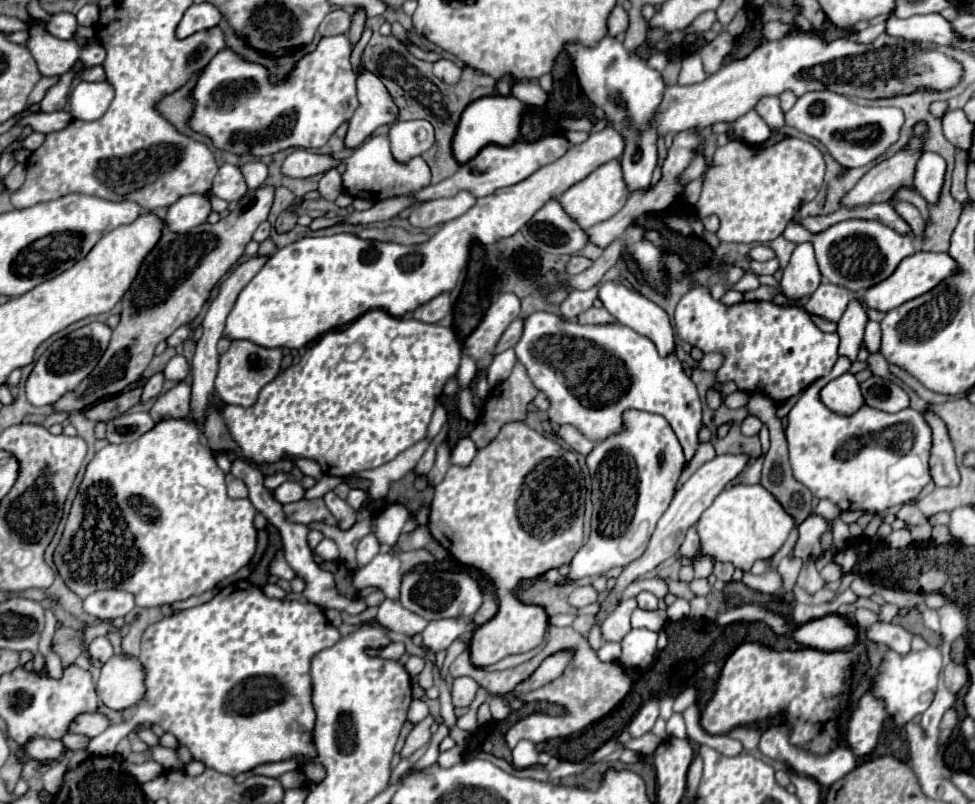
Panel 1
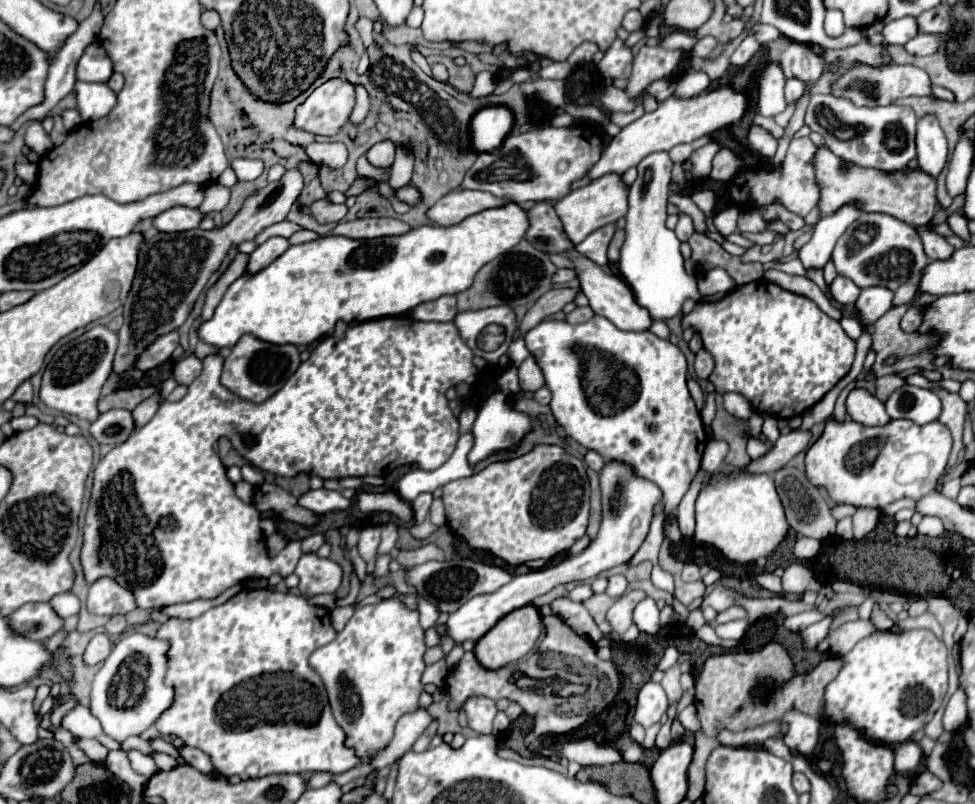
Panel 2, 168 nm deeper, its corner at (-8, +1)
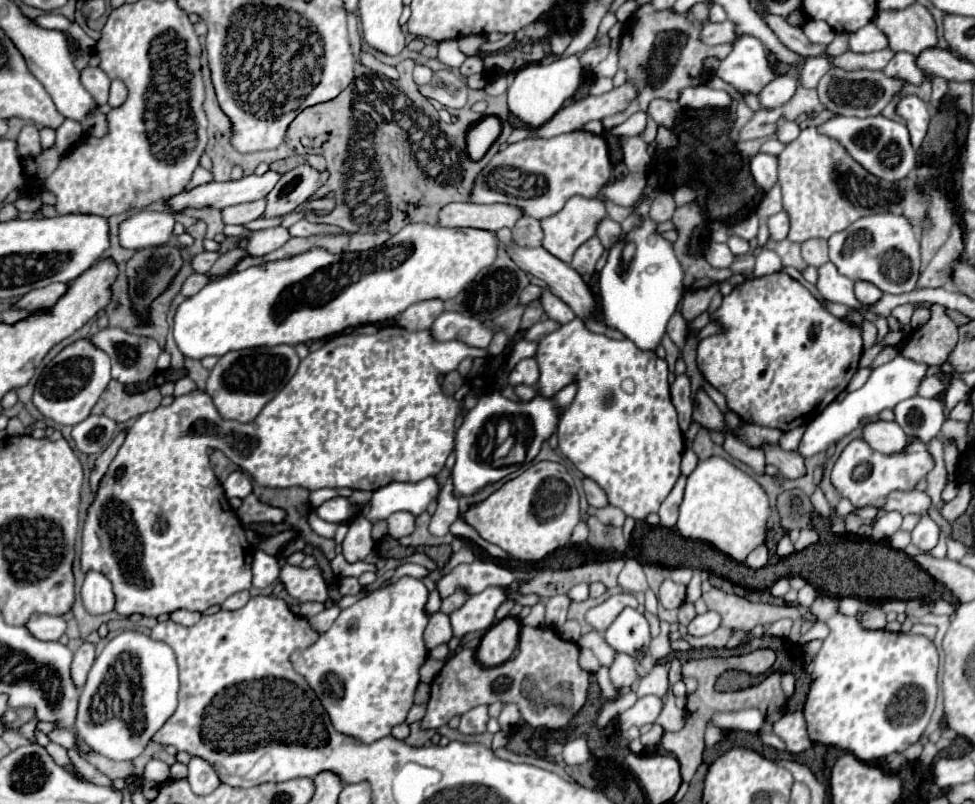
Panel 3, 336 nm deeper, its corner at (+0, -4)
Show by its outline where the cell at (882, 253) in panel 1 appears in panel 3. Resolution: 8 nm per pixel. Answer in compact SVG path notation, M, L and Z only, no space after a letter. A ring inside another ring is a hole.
M881 213L857 219L849 229L843 229L829 237L829 261L837 271L853 281L869 281L883 293L907 293L913 291L919 279L919 239L909 221L901 215Z

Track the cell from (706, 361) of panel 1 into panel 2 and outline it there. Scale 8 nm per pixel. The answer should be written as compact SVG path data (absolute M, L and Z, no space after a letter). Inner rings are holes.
M699 350L697 358L695 358L695 374L699 380L707 380L709 374L713 372L713 358L709 356L707 350Z

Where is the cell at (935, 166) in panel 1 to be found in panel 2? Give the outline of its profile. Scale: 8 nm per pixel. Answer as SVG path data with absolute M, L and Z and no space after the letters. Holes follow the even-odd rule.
M933 114L917 120L917 160L923 172L937 176L947 164L947 140Z

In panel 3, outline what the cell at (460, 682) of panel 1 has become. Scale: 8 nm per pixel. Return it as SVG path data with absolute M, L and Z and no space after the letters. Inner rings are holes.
M479 705L473 707L471 711L461 715L461 723L459 723L459 731L463 735L473 735L473 733L483 733L487 727L489 715L487 715L487 705Z

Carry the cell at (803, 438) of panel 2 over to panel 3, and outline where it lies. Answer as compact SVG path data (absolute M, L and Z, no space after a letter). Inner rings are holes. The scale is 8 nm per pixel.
M897 355L893 361L889 361L889 363L881 365L881 367L875 367L873 373L871 373L871 377L869 377L869 381L861 389L847 393L847 397L841 403L837 403L837 401L829 403L823 409L823 413L817 415L807 425L807 431L803 433L803 439L799 443L797 453L801 457L811 457L811 455L815 455L819 451L825 451L831 443L839 441L841 437L845 437L847 433L851 433L855 427L861 427L863 423L877 419L883 409L893 409L899 401L917 395L917 387L923 381L927 369L929 369L927 365L909 361L903 355Z

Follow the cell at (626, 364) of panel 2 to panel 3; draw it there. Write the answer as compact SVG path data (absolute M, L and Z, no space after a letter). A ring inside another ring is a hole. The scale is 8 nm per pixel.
M579 317L543 337L537 343L535 359L539 363L537 391L543 397L553 397L565 385L577 383L575 399L559 413L557 419L561 453L571 459L585 477L591 477L605 489L611 505L621 507L635 521L643 521L647 515L657 513L681 475L681 457L685 449L677 409L671 403L667 361L657 357L655 351L637 349L637 345L629 339L617 341L607 335L593 333Z

